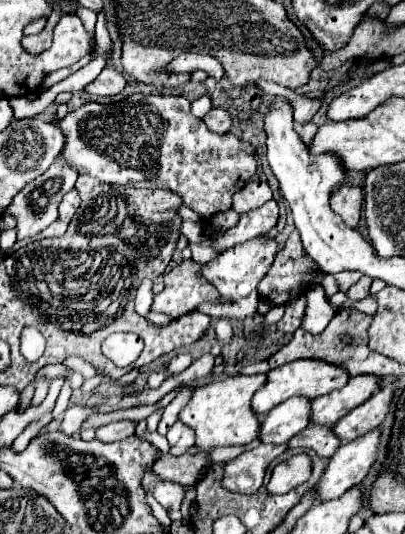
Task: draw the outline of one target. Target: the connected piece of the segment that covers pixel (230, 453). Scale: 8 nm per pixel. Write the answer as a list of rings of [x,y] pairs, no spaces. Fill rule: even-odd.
[[[250,442],[248,446],[232,446],[232,448],[220,448],[220,450],[214,450],[212,454],[208,454],[210,458],[212,458],[212,462],[230,462],[230,460],[234,460],[236,456],[240,456],[244,450],[248,450],[248,448],[254,448],[254,446],[258,446],[260,442]]]

